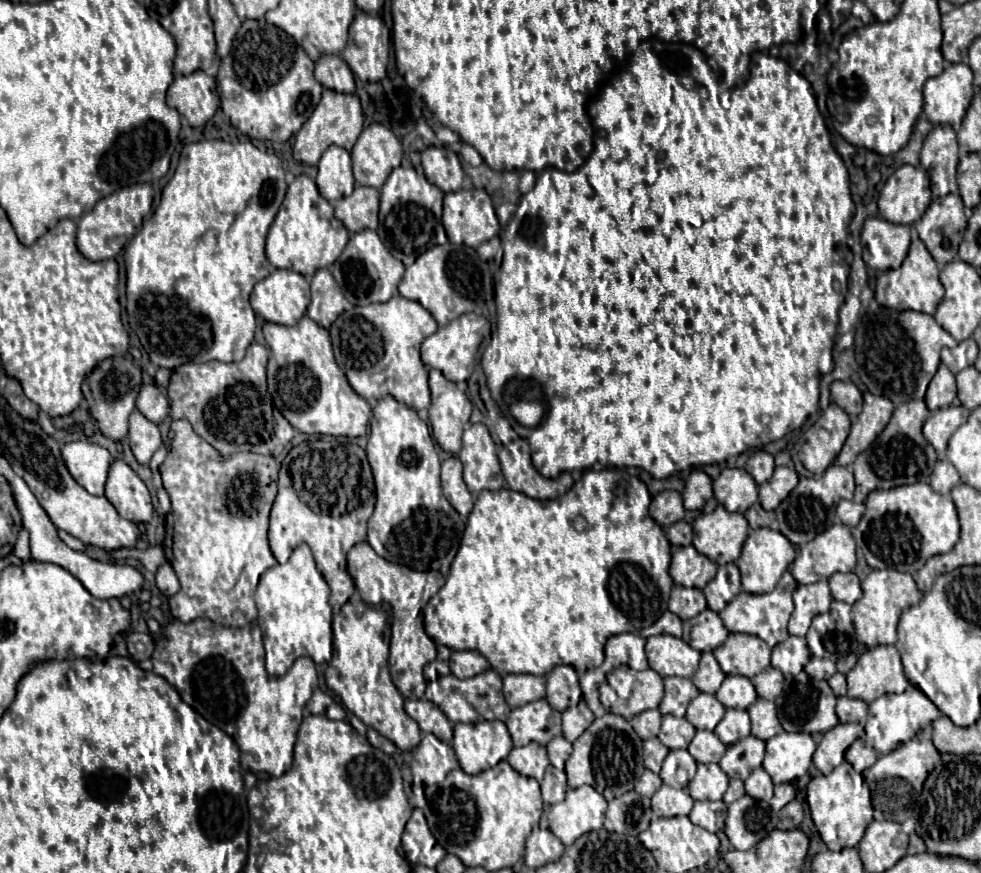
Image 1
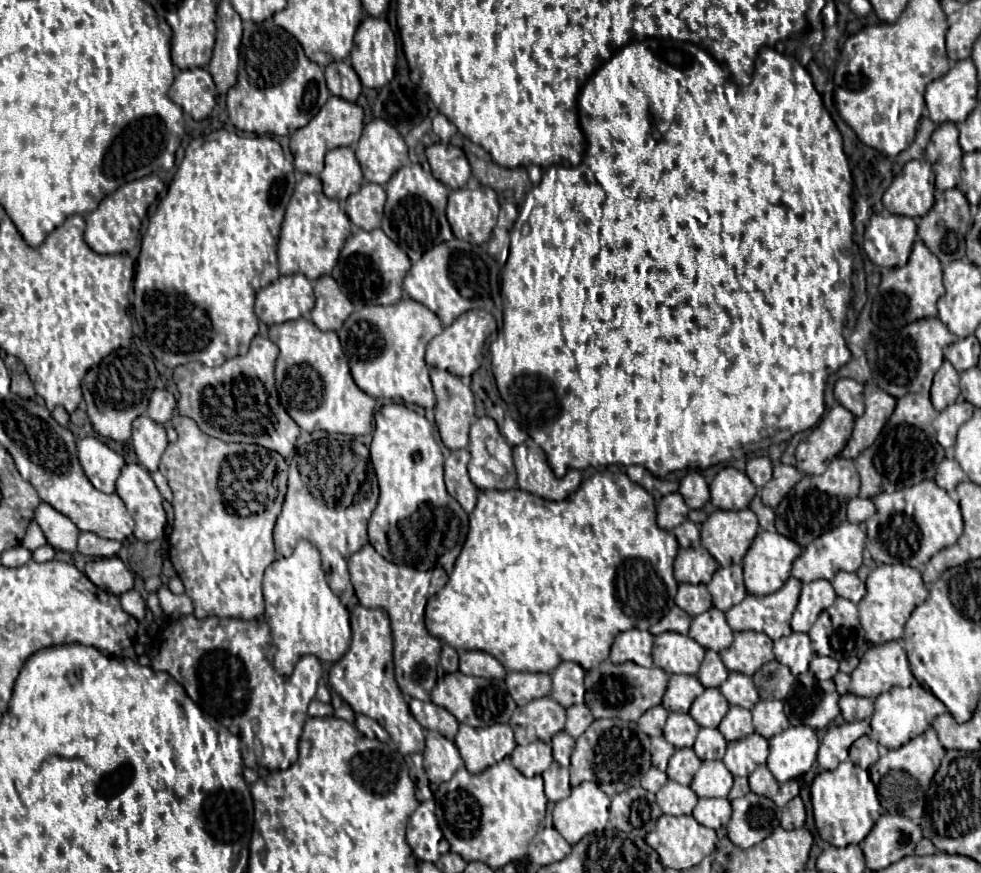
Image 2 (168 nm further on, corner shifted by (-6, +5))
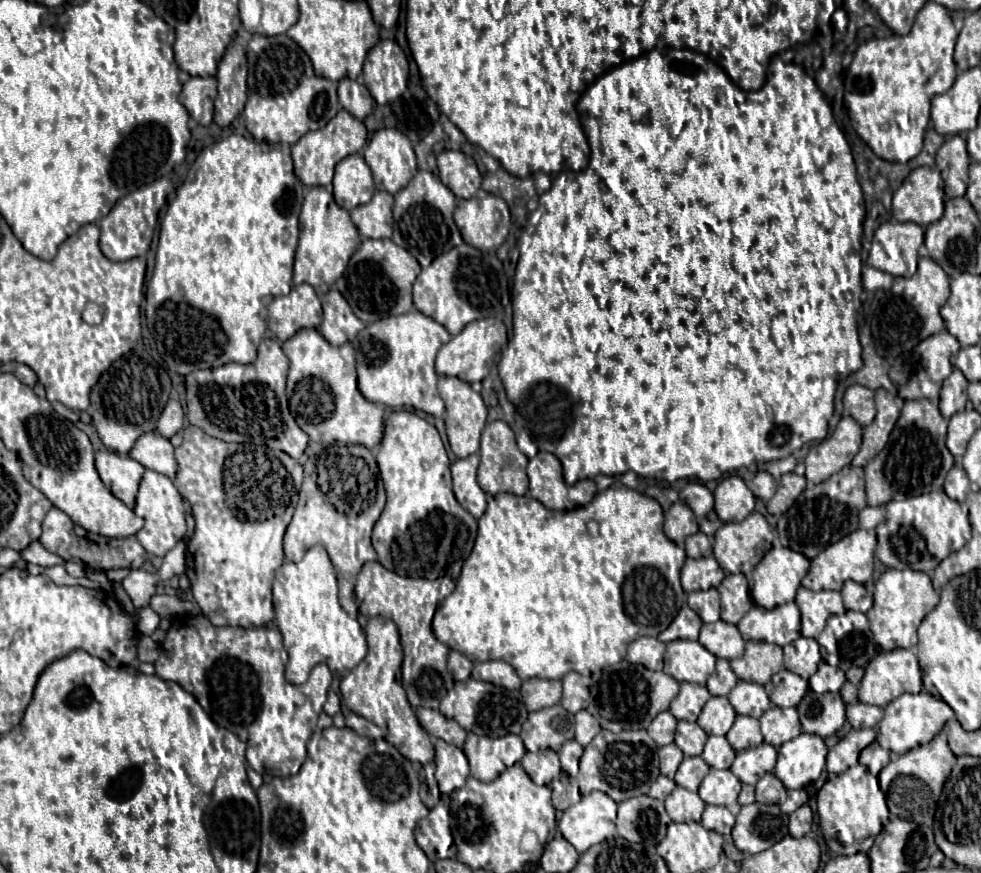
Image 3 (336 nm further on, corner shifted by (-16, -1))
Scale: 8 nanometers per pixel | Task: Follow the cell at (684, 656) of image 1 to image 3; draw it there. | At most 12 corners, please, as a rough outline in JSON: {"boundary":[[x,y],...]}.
{"boundary":[[698,641],[666,645],[664,673],[706,685],[716,657]]}

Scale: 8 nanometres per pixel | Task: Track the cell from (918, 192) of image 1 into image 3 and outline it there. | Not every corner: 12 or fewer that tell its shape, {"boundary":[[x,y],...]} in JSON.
{"boundary":[[914,169],[892,197],[898,221],[927,226],[944,213],[938,169]]}

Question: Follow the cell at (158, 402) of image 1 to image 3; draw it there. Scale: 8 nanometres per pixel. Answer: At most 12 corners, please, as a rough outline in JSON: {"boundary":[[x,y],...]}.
{"boundary":[[168,401],[158,433],[166,439],[176,435],[184,423],[184,409],[178,401]]}

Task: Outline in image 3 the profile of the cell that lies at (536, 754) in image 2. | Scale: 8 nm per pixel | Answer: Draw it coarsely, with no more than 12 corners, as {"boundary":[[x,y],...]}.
{"boundary":[[552,749],[526,753],[522,767],[536,785],[550,785],[560,773]]}

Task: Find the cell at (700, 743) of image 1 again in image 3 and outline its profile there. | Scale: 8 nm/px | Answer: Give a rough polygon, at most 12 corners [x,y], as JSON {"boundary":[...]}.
{"boundary":[[710,735],[702,759],[714,769],[728,769],[734,749],[726,737]]}

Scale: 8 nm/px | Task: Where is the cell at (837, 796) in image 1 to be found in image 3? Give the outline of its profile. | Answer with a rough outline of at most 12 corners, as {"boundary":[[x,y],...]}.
{"boundary":[[862,765],[818,791],[836,855],[866,853],[898,817]]}

